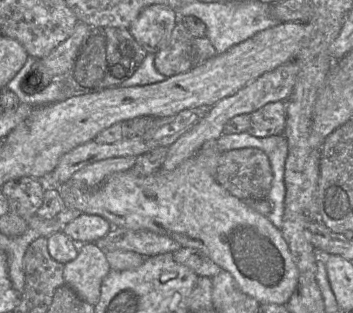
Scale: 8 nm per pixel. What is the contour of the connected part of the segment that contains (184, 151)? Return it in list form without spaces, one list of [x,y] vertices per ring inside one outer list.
[[[293,59],[262,74],[234,95],[220,100],[208,110],[205,117],[196,126],[168,148],[167,156],[161,168],[166,171],[174,170],[187,159],[193,157],[205,142],[217,140],[223,134],[224,125],[234,116],[251,114],[271,102],[286,101],[293,90],[298,72],[299,66]]]

